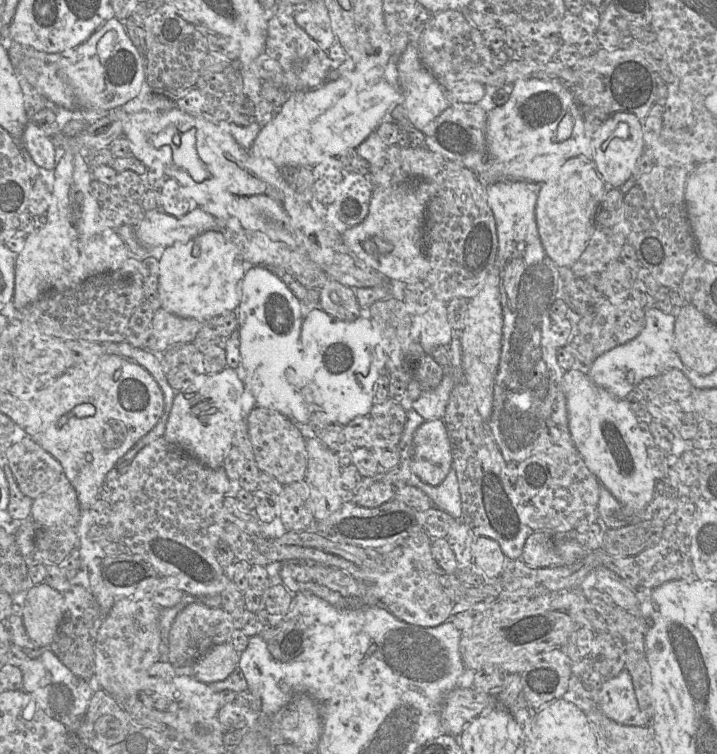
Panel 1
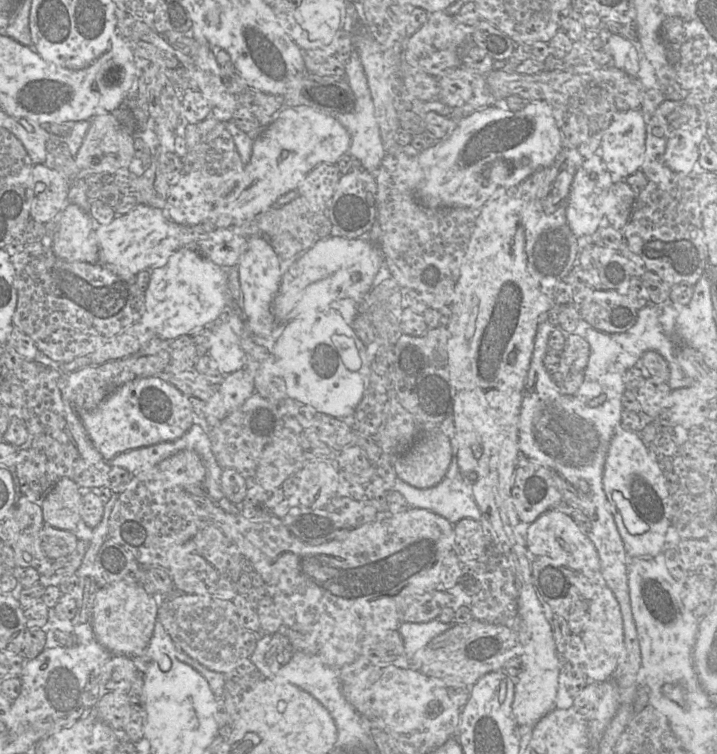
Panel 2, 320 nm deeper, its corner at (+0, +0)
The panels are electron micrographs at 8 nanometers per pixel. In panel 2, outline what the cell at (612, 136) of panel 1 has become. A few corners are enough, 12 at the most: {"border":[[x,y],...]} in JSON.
{"border":[[615,116],[599,154],[618,180],[640,170],[647,117]]}

